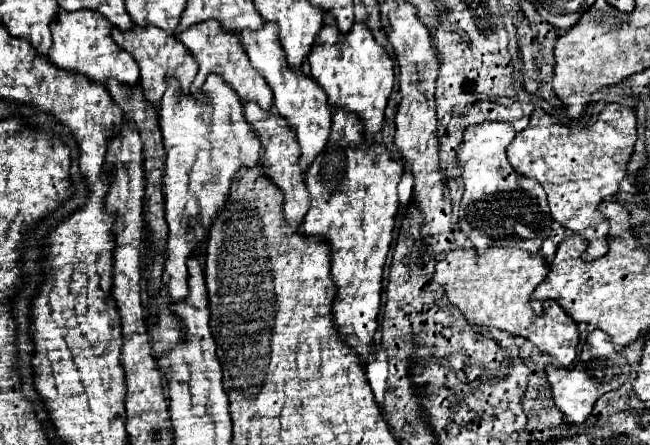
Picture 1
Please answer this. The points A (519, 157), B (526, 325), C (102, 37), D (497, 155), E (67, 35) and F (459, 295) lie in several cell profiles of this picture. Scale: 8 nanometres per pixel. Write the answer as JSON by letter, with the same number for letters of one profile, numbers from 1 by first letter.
{"A":1,"B":2,"C":3,"D":4,"E":3,"F":2}

